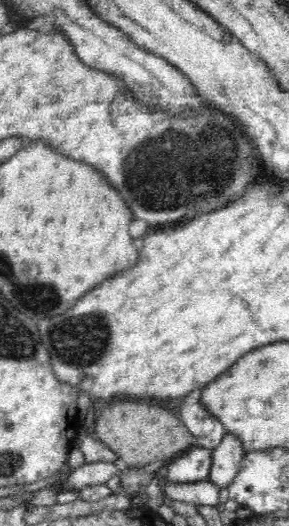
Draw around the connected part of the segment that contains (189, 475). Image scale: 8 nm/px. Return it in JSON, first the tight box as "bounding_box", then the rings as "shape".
{"bounding_box":[165,446,213,482],"shape":[[[191,446],[168,465],[165,481],[196,482],[209,478],[213,449]]]}

